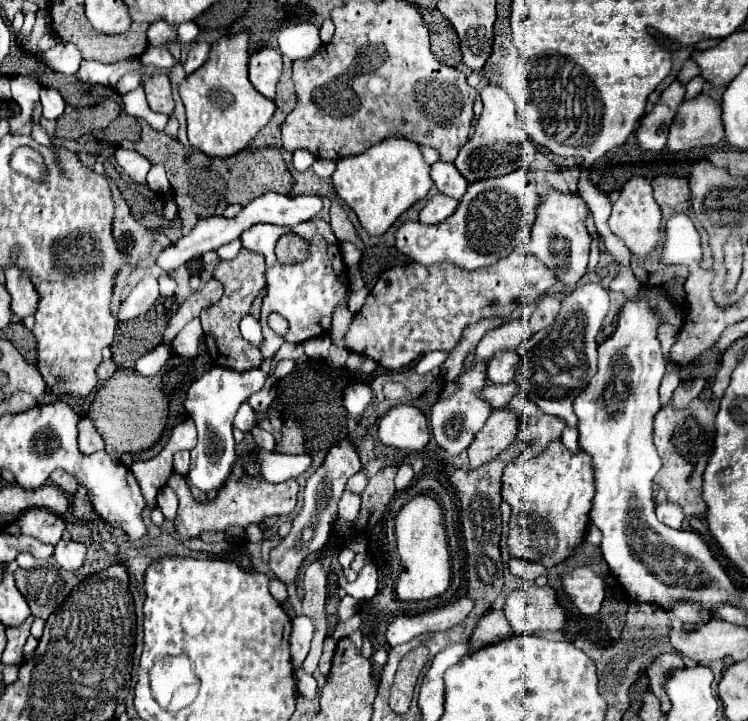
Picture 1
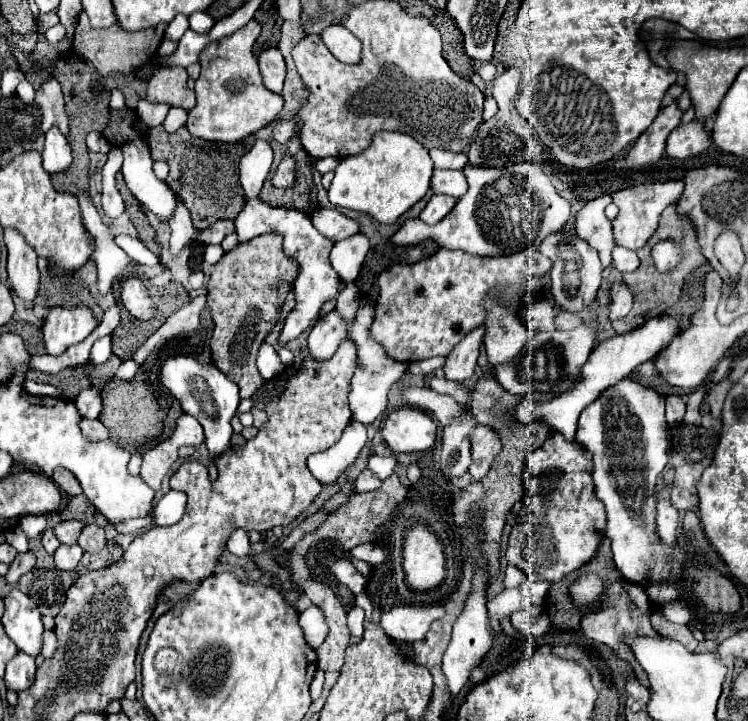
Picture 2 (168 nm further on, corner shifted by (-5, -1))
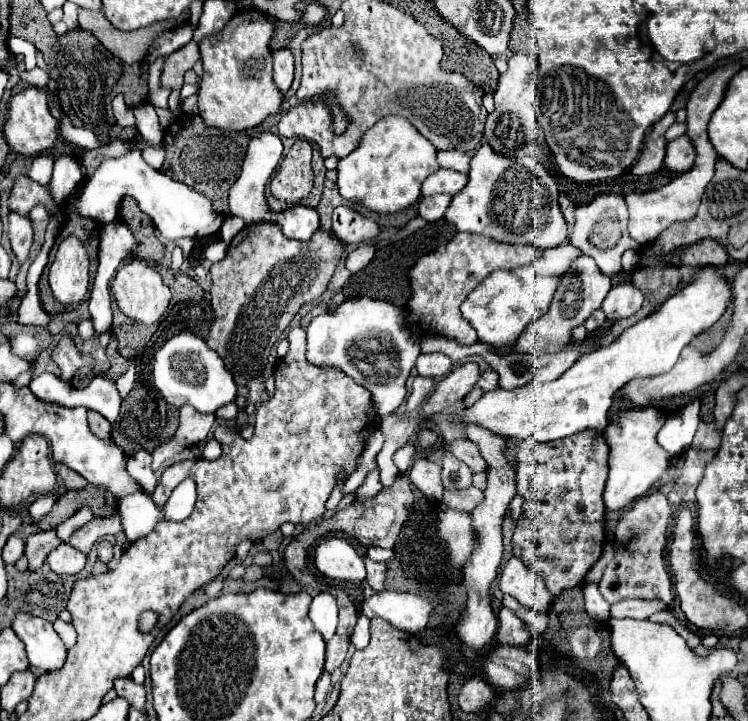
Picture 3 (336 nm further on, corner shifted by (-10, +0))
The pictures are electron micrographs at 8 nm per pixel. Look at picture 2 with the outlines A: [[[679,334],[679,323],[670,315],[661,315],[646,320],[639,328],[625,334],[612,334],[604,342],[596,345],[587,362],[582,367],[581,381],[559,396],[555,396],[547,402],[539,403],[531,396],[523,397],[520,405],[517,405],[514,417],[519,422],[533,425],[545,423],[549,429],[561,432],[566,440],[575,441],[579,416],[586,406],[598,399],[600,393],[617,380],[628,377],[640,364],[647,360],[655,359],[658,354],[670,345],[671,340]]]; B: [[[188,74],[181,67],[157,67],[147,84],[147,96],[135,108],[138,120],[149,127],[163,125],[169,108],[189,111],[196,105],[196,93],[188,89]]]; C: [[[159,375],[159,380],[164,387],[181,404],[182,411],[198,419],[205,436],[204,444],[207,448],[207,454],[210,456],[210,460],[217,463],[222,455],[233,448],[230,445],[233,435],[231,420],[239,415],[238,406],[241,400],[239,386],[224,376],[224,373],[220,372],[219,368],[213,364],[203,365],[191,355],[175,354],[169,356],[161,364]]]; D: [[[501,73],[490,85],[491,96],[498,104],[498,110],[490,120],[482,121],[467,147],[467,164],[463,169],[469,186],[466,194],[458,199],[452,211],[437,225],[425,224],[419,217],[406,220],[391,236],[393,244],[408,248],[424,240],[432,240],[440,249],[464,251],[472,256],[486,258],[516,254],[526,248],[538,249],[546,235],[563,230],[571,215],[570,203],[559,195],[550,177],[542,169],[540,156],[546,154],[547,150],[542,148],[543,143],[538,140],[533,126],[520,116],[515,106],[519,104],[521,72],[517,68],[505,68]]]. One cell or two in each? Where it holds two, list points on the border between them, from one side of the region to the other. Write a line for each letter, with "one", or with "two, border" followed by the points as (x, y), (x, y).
A: one
B: two, border (145, 99), (147, 98), (153, 102), (163, 102), (170, 107)
C: one
D: two, border (539, 162), (527, 160), (507, 167), (481, 167), (471, 166), (467, 163)

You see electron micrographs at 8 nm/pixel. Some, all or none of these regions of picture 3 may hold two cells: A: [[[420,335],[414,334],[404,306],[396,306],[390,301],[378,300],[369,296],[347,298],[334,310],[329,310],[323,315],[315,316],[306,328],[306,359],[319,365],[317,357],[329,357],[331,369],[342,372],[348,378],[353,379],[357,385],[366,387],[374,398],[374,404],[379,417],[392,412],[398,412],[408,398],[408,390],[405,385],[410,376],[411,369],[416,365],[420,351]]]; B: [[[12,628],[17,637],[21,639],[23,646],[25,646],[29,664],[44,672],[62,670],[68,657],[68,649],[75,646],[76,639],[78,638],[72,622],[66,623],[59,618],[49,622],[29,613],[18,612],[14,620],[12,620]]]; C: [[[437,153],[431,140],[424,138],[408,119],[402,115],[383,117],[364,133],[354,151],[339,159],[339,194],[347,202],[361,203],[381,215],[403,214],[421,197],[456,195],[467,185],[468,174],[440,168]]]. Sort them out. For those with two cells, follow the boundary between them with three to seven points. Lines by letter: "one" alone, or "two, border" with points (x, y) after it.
A: one
B: two, border (52, 622), (52, 627), (67, 650)
C: two, border (439, 169), (433, 172), (421, 184), (421, 196)

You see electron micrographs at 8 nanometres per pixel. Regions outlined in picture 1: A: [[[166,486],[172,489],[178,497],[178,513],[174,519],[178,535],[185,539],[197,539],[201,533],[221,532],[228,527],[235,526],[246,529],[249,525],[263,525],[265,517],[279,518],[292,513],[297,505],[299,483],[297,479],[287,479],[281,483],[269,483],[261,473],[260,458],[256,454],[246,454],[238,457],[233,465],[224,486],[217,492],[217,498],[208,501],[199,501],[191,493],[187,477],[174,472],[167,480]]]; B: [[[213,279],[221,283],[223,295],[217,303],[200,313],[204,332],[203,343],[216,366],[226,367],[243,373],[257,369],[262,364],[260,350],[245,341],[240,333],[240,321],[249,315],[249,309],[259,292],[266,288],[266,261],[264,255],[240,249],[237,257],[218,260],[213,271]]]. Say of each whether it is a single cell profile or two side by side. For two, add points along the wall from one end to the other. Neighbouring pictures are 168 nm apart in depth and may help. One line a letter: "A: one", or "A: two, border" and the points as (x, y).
A: one
B: one

